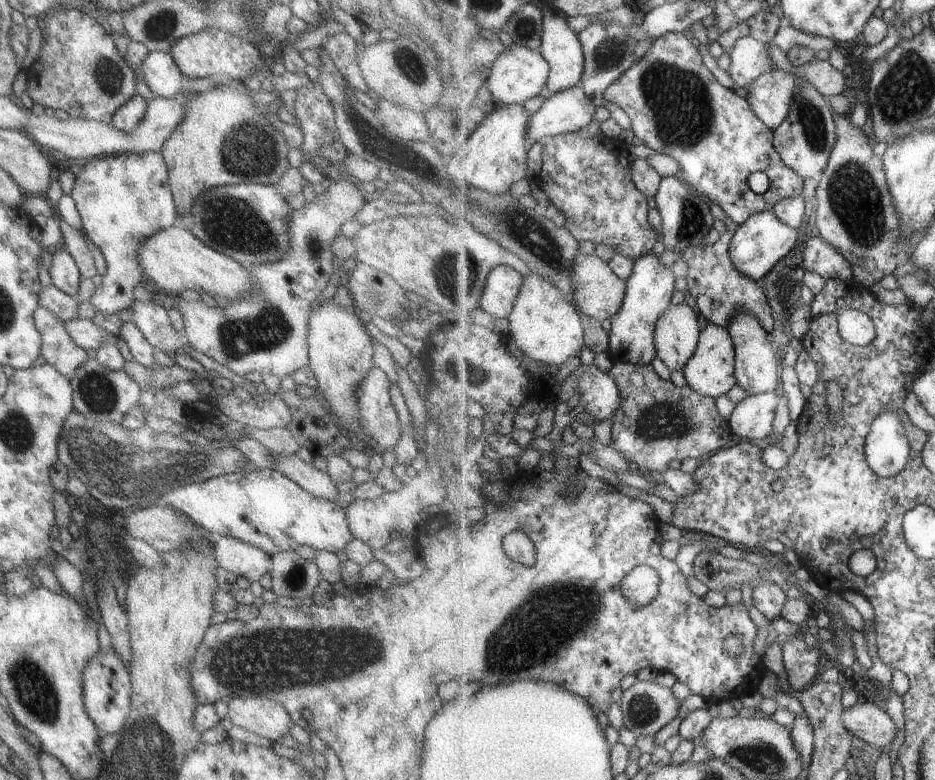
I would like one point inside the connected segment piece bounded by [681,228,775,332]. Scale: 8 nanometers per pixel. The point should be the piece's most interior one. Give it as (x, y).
(721, 292)

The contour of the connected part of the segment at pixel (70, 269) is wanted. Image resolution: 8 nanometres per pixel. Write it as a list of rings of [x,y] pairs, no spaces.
[[[62,248],[51,251],[48,267],[51,285],[60,292],[71,297],[77,292],[80,283],[79,272],[71,260],[71,256]]]

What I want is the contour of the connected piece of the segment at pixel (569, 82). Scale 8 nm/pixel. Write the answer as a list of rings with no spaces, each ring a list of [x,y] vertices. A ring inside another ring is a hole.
[[[545,7],[543,30],[541,46],[538,51],[542,52],[551,65],[550,78],[548,79],[549,90],[556,93],[581,84],[586,70],[586,56],[583,52],[582,40],[579,40],[579,33],[575,32],[569,24],[569,15]]]

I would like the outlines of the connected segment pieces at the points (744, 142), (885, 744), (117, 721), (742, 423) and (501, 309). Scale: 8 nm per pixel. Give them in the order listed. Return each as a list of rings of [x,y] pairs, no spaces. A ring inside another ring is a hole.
[[[669,32],[665,36],[661,36],[656,41],[653,41],[649,49],[642,58],[634,64],[619,80],[616,80],[604,94],[604,99],[609,102],[615,103],[619,106],[631,120],[631,129],[634,134],[642,140],[642,142],[650,146],[655,153],[665,153],[672,156],[680,164],[680,178],[688,185],[691,185],[699,195],[712,200],[729,216],[737,225],[743,224],[750,216],[755,213],[763,211],[773,211],[779,199],[783,197],[801,197],[803,194],[803,182],[802,176],[795,172],[788,164],[782,159],[778,149],[774,145],[774,130],[770,129],[756,114],[750,101],[747,98],[741,98],[739,94],[735,94],[734,88],[729,89],[721,86],[715,76],[703,65],[703,56],[701,56],[701,50],[697,47],[696,39],[692,39],[689,35],[683,33]],[[763,171],[769,178],[769,188],[762,194],[756,194],[749,188],[747,184],[747,178],[753,174],[753,172]]]
[[[855,704],[843,712],[843,724],[858,744],[868,743],[882,752],[887,751],[895,738],[895,722],[883,704]]]
[[[113,647],[105,653],[95,652],[81,672],[81,700],[98,737],[118,732],[127,719],[130,704],[129,672],[123,666]]]
[[[775,392],[747,395],[738,402],[729,417],[730,427],[738,440],[766,443],[773,432],[779,397]]]
[[[500,265],[487,278],[480,308],[492,316],[508,319],[517,302],[524,276],[513,268]]]

